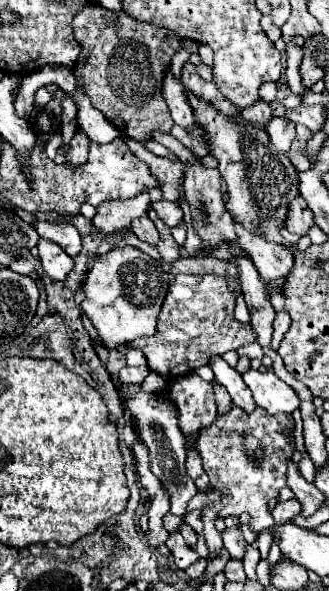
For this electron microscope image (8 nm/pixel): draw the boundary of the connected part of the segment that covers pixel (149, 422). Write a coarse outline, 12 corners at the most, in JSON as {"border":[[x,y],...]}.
{"border":[[118,391],[166,487],[170,513],[198,493],[186,473],[186,437],[164,393]]}

